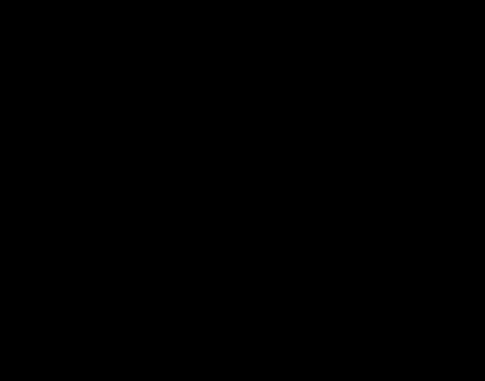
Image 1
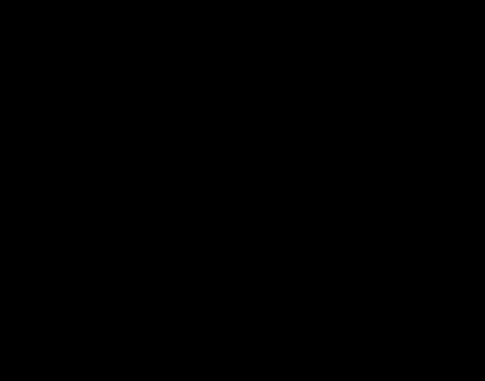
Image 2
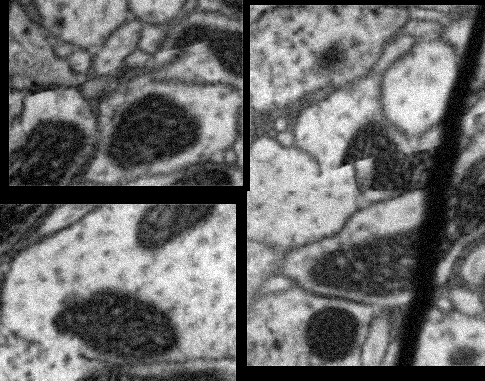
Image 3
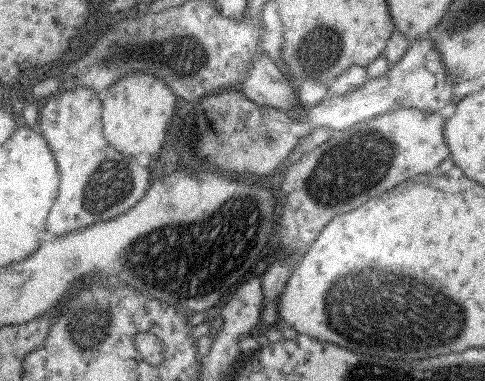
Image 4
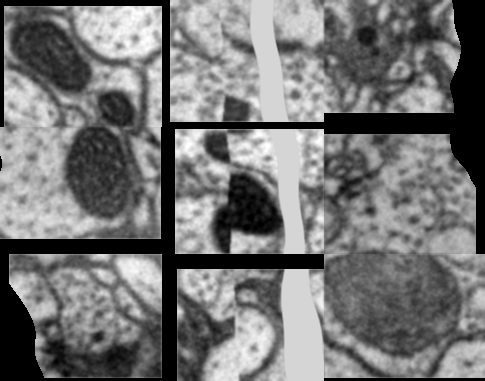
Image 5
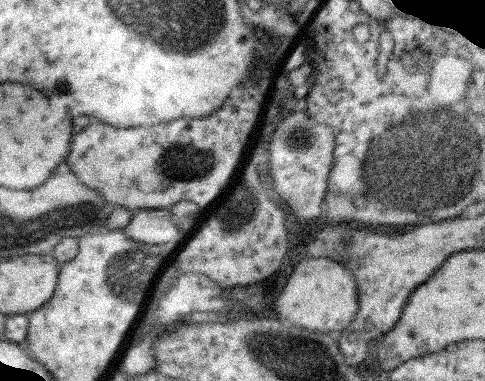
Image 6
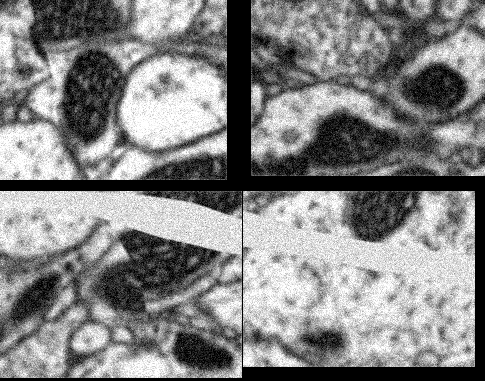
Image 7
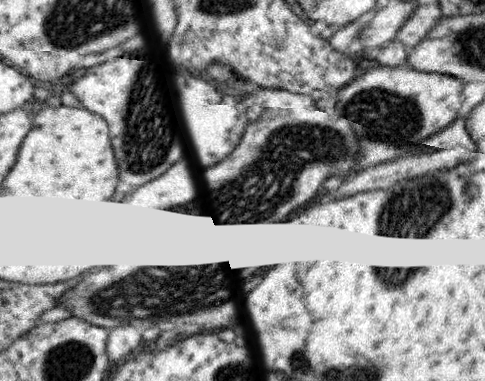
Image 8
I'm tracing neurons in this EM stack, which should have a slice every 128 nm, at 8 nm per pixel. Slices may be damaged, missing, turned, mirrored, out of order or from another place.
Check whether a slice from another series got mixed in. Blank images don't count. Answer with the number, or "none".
none

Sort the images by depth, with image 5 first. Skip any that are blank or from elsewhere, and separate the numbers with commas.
5, 6, 4, 3, 8, 7

